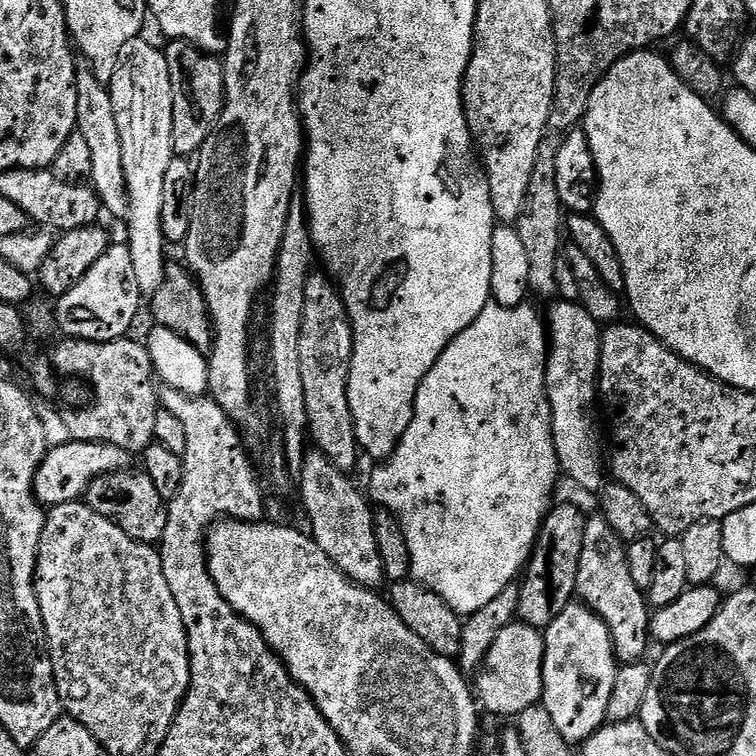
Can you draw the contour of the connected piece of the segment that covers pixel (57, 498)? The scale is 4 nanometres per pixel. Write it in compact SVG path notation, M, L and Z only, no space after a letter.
M71 440L57 448L49 448L44 456L42 466L36 471L34 478L34 494L36 501L45 509L59 504L75 504L87 493L88 487L100 476L111 472L123 472L133 467L133 453L122 450L118 446L99 444L98 442L82 442Z

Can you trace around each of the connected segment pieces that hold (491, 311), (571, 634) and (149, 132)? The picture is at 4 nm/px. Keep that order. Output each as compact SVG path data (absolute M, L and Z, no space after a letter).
M489 302L474 318L474 322L446 346L430 370L426 378L420 384L414 406L414 418L401 438L399 447L394 454L379 465L380 468L372 476L367 491L373 505L381 509L393 512L400 519L402 530L406 534L406 542L410 550L410 562L412 563L412 576L416 583L424 584L446 606L450 606L461 618L473 616L482 606L494 602L506 586L510 586L523 573L528 557L532 555L536 547L536 538L540 535L540 527L544 525L544 518L553 507L552 491L556 488L556 479L561 479L560 463L554 450L552 441L552 411L546 394L546 366L548 365L548 334L545 321L531 308L531 303L525 302L516 308L498 306Z
M573 602L543 629L544 634L544 665L542 666L542 682L544 695L542 703L550 713L554 726L558 726L558 734L566 738L573 746L583 746L598 729L604 727L607 721L607 706L610 694L613 693L614 680L618 669L616 651L610 638L610 630L606 622L602 622L582 602Z
M137 38L126 42L126 46L122 46L122 50L116 59L116 69L112 75L110 91L112 93L112 101L114 102L114 114L118 118L118 135L122 137L122 166L124 167L126 184L128 186L128 214L126 217L126 223L128 223L128 237L126 237L126 243L130 250L130 258L134 261L134 275L138 277L138 290L140 291L140 295L144 298L151 298L154 293L159 290L164 281L164 269L166 267L164 248L166 249L166 241L164 231L162 230L162 190L166 183L166 170L174 158L172 151L172 123L174 122L174 98L172 94L174 91L174 82L170 78L170 66L168 65L168 59L164 57L163 51L161 51L159 47L156 49L154 45L147 44L144 38Z

